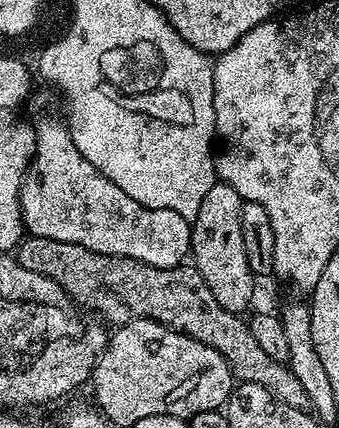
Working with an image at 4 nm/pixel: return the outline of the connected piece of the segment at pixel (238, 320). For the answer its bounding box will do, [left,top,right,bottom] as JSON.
[17,235,310,412]

